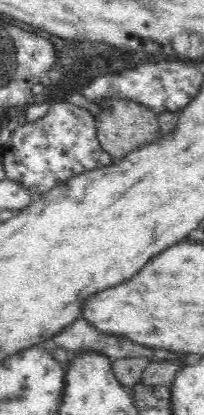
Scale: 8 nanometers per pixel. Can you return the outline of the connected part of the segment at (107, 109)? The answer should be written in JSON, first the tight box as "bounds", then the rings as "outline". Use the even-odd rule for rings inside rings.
{"bounds":[96,98,163,159],"outline":[[[104,98],[100,104],[100,115],[96,118],[96,131],[102,149],[114,159],[122,159],[128,152],[141,145],[154,142],[163,134],[160,131],[158,115],[150,108],[125,99]]]}

